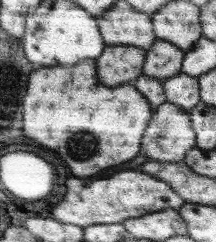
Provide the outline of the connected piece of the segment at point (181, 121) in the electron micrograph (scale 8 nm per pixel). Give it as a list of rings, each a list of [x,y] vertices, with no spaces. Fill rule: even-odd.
[[[164,102],[156,110],[154,122],[146,130],[146,142],[142,142],[144,154],[160,162],[183,161],[186,153],[196,147],[188,112],[170,102]]]

